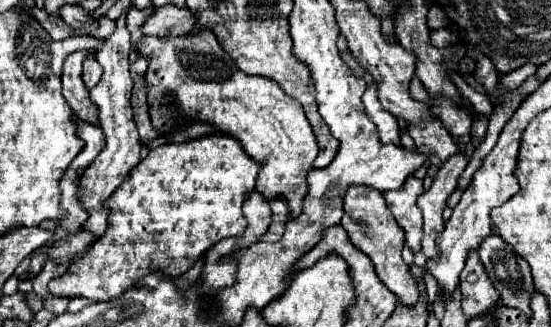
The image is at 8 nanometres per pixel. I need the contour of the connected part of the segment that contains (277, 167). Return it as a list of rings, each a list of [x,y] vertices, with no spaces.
[[[207,28],[199,30],[197,34],[183,34],[183,36],[143,36],[137,40],[137,52],[147,60],[147,104],[149,104],[149,118],[153,128],[159,136],[169,136],[177,130],[183,122],[205,122],[211,124],[217,132],[229,134],[237,138],[247,154],[251,154],[257,162],[261,162],[261,172],[257,178],[255,190],[263,194],[263,198],[283,198],[291,206],[295,206],[295,184],[305,184],[305,176],[313,166],[319,150],[317,140],[311,130],[309,120],[305,118],[303,106],[291,96],[287,96],[281,86],[263,76],[247,76],[243,70],[235,66],[235,60],[221,48],[215,34]]]

